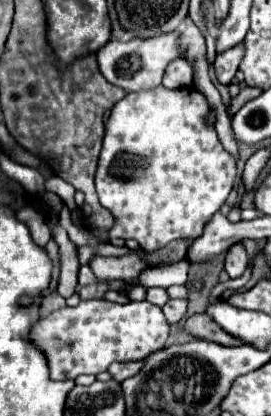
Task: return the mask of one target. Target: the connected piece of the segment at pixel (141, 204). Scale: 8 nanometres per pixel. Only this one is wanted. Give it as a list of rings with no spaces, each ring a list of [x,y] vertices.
[[[164,85],[152,89],[152,91],[140,91],[140,93],[128,93],[124,99],[120,99],[112,111],[110,111],[110,119],[106,123],[106,135],[104,135],[104,143],[102,143],[102,153],[98,159],[98,171],[96,171],[96,191],[100,197],[100,203],[112,211],[112,215],[116,217],[116,223],[112,229],[108,229],[108,239],[136,239],[140,243],[140,247],[148,253],[164,247],[166,243],[174,241],[174,239],[182,239],[182,237],[190,237],[196,239],[202,233],[204,223],[222,207],[222,203],[228,199],[232,185],[236,181],[236,161],[232,159],[232,155],[222,147],[214,125],[208,123],[208,115],[210,115],[210,105],[206,101],[206,97],[196,91],[194,87],[182,87],[182,89],[166,89]]]

